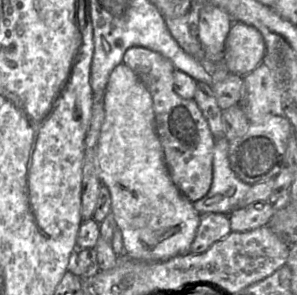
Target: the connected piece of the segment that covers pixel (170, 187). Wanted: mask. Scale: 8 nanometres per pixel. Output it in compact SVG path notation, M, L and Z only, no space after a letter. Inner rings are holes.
M123 63L117 65L110 74L109 81L104 93L104 108L105 119L101 127L97 150L99 179L101 181L101 184L109 190L111 196L111 213L114 216L118 229L122 233L125 254L136 261L160 262L167 261L178 255L189 253L191 244L195 238L197 228L200 224L200 214L194 208L193 203L182 195L182 193L179 191L169 176L164 162L163 148L156 132L153 102L148 89L142 83L139 77Z

